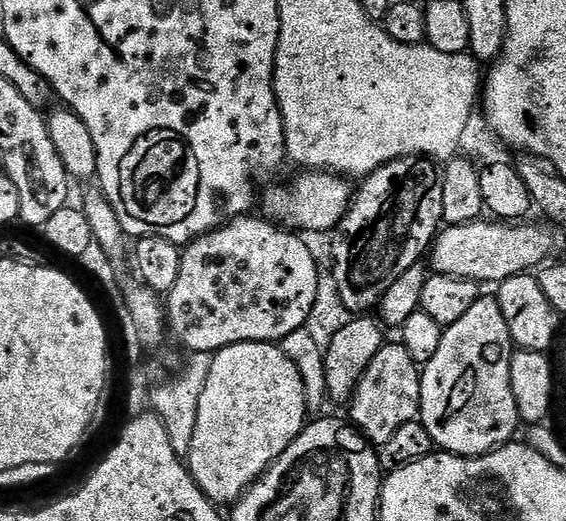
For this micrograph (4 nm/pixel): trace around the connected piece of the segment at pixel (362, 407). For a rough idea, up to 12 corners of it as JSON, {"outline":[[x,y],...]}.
{"outline":[[384,344],[349,421],[378,448],[419,418],[420,363]]}

